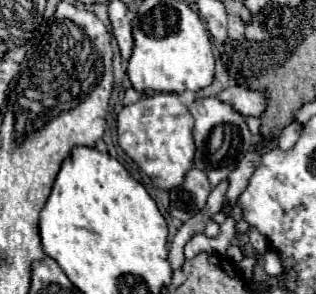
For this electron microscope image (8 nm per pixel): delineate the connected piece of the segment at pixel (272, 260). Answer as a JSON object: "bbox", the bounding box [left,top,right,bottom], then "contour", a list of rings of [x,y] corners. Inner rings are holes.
{"bbox":[264,250,284,276],"contour":[[[274,250],[266,252],[264,260],[266,260],[266,264],[264,264],[264,270],[266,270],[266,274],[270,274],[270,276],[280,276],[280,274],[284,272],[282,260],[280,260],[280,256],[278,256]]]}

